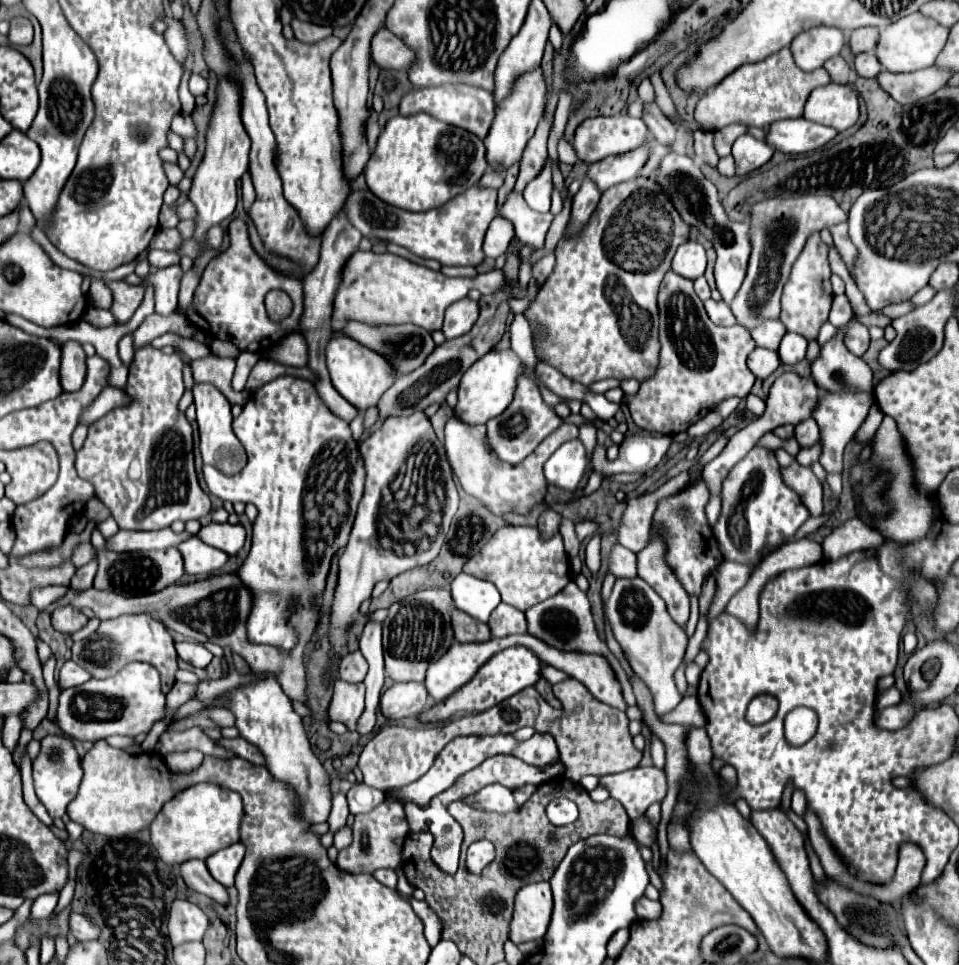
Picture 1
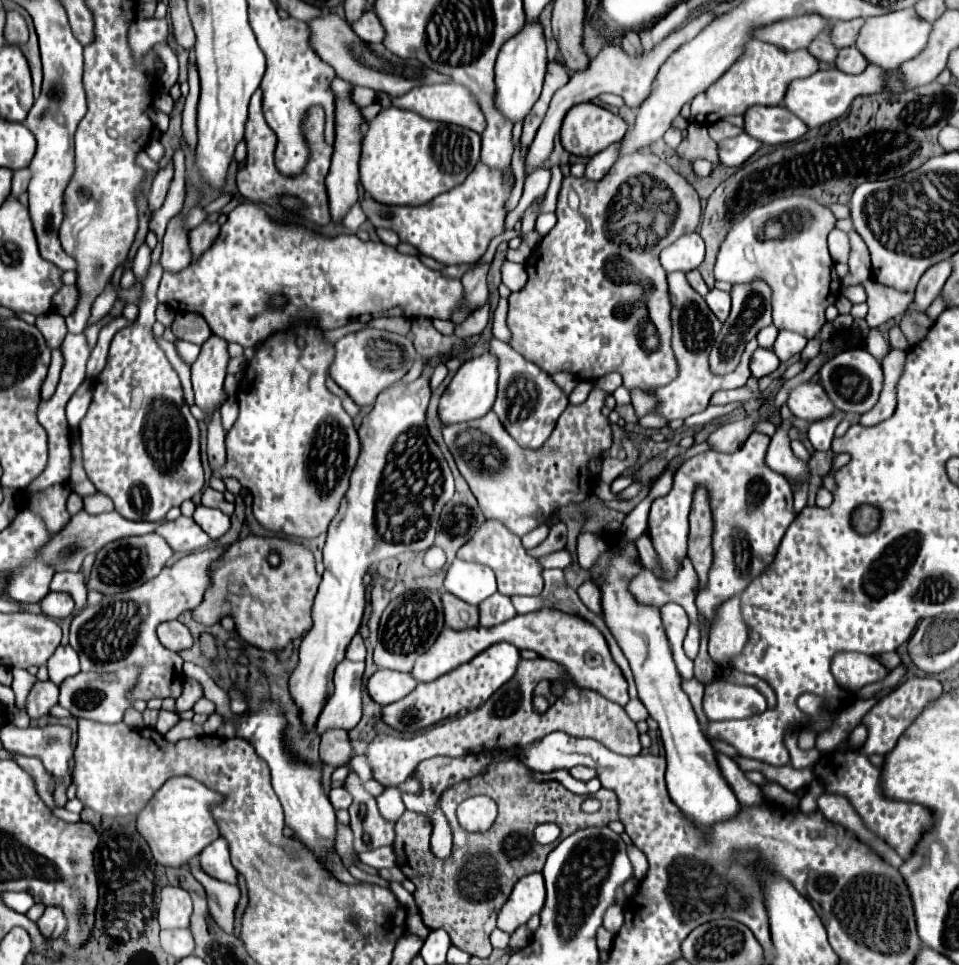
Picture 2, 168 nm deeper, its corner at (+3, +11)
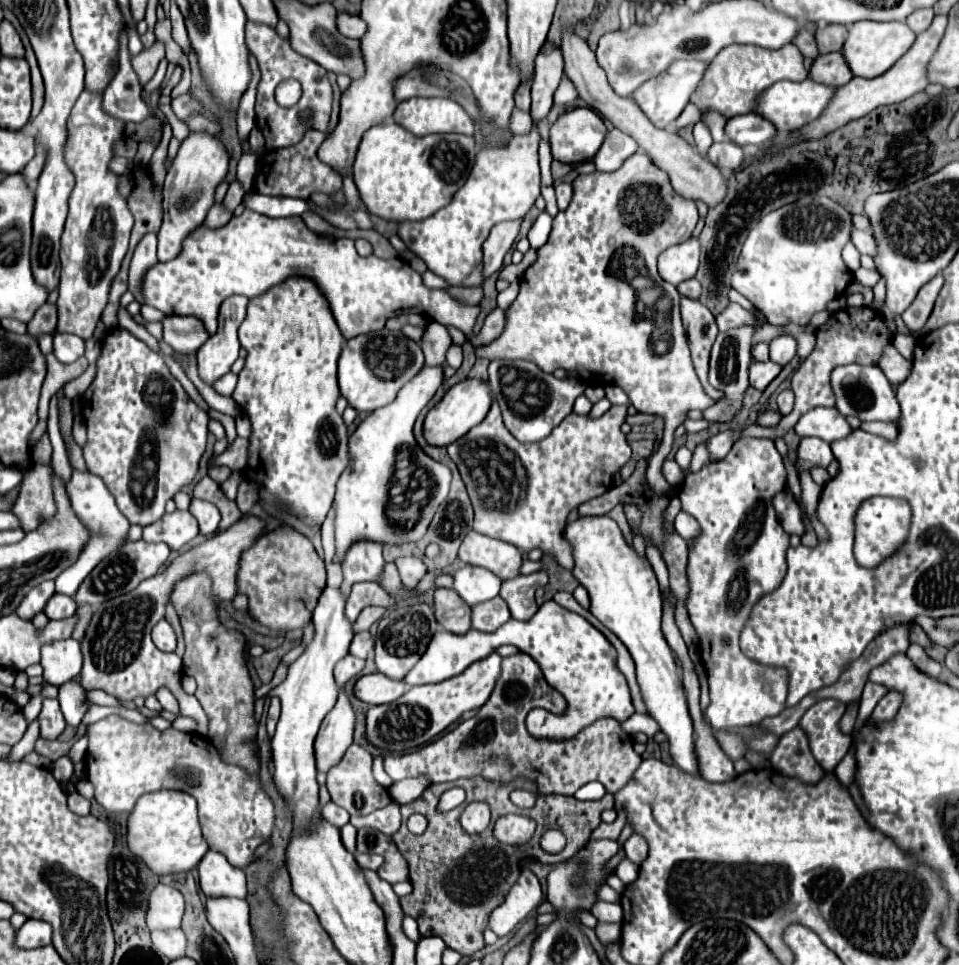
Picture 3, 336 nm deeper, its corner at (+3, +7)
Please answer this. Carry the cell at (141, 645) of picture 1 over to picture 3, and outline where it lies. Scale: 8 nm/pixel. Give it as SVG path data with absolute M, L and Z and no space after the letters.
M242 517L224 533L206 539L202 545L178 555L162 573L142 581L134 591L120 595L112 601L104 601L94 609L92 621L86 629L86 635L80 643L84 655L84 667L80 673L80 683L84 689L102 689L108 695L114 695L120 701L134 701L136 697L156 695L160 687L168 687L180 703L180 715L192 717L198 721L198 733L206 737L208 733L208 715L202 709L200 701L194 695L184 693L182 689L182 659L176 653L162 653L150 639L152 627L164 619L166 605L180 581L194 573L204 573L212 581L210 599L214 603L230 601L236 595L236 563L240 553L252 545L260 535L262 521L256 517Z

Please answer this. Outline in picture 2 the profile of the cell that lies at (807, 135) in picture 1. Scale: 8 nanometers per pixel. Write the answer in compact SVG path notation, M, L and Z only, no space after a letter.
M756 107L744 113L744 131L764 145L782 145L800 139L808 127L786 107Z

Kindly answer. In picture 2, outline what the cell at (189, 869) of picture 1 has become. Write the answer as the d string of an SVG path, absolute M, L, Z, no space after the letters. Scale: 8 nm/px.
M192 865L192 875L202 883L206 897L208 897L208 911L212 919L224 929L226 933L234 931L234 909L240 901L240 889L238 885L222 883L218 879L212 879L206 875L198 865Z

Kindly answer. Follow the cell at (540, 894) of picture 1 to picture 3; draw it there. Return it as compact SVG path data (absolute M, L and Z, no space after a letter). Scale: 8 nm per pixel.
M524 871L518 879L518 883L510 889L508 897L504 899L504 905L496 907L490 917L490 929L504 937L508 935L532 909L536 909L544 901L540 881L532 871Z

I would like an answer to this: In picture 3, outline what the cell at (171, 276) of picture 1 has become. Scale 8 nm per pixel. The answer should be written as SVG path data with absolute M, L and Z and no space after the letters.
M192 133L180 145L164 183L164 221L158 231L158 257L172 261L180 255L184 239L196 231L208 209L214 205L214 191L228 171L228 153L224 145L210 133Z

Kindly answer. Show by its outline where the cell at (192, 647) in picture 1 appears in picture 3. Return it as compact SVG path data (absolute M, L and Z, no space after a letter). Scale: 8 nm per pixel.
M166 619L160 621L160 623L152 629L152 641L154 641L154 645L156 645L160 651L166 651L166 653L176 651L176 633L174 633L172 625L170 625Z

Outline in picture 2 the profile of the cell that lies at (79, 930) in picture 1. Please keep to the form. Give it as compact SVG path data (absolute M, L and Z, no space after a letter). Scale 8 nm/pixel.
M46 907L44 915L36 921L40 933L48 939L58 939L66 929L66 917L60 907Z

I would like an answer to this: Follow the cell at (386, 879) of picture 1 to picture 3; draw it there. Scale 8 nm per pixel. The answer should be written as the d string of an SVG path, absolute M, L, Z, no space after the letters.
M354 853L354 857L356 857L356 861L358 861L360 867L364 867L364 869L372 869L372 871L378 871L378 869L382 867L382 863L384 863L384 857L382 857L382 855Z

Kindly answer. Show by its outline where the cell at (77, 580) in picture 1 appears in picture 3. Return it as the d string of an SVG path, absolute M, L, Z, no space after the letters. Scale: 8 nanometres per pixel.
M54 593L48 599L44 613L48 615L48 619L68 619L76 613L76 601L72 597L64 597L64 595Z

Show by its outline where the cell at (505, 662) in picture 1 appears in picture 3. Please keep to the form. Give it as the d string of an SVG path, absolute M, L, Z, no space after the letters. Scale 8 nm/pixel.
M492 653L486 659L472 663L464 673L448 681L442 681L436 685L412 687L406 695L402 695L394 703L370 707L366 713L368 741L388 751L406 751L406 749L414 749L428 743L438 733L442 733L448 725L458 721L462 713L480 709L488 701L496 681L500 679L500 671L502 671L500 667L502 667L502 655Z

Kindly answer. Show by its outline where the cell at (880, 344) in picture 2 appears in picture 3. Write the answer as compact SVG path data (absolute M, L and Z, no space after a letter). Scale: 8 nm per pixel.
M888 343L880 355L880 361L878 361L878 367L884 371L884 375L888 377L890 383L896 383L896 381L904 381L912 369L912 363L908 359L904 359L892 343Z

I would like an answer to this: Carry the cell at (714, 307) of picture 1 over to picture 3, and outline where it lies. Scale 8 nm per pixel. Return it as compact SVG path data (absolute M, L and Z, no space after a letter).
M728 303L728 307L720 315L716 315L720 331L728 331L732 329L732 325L742 325L744 321L748 321L748 311L736 303Z

